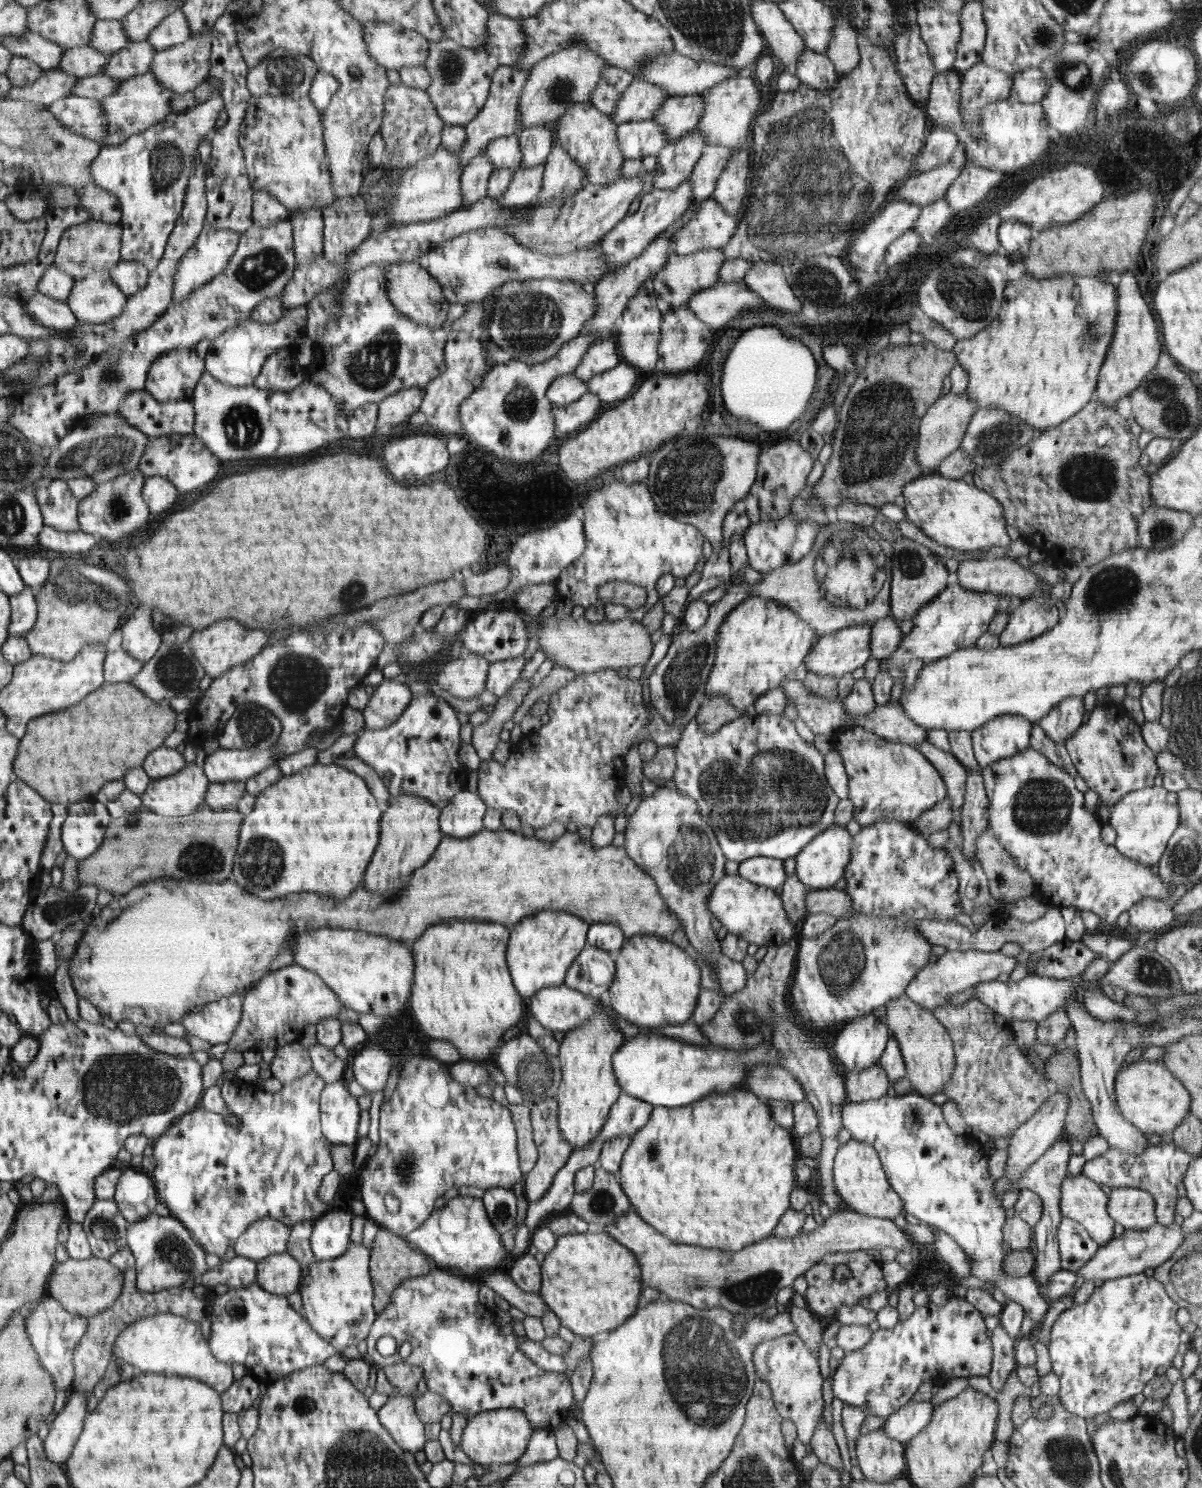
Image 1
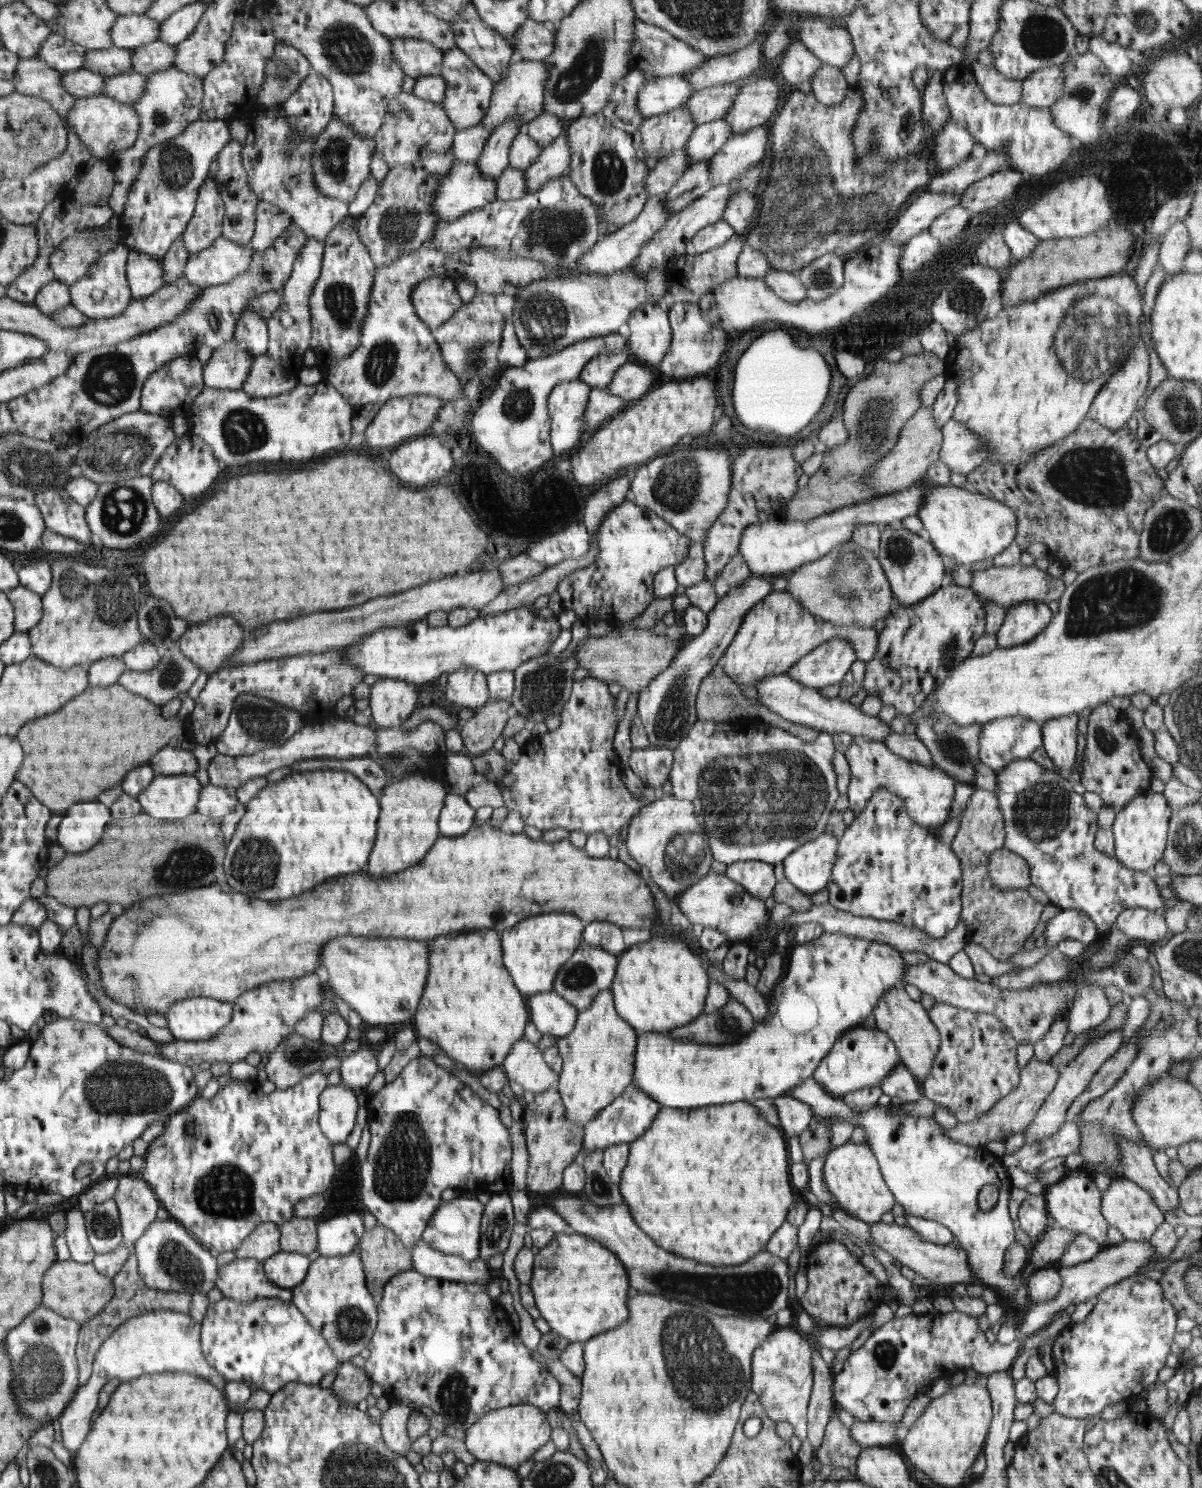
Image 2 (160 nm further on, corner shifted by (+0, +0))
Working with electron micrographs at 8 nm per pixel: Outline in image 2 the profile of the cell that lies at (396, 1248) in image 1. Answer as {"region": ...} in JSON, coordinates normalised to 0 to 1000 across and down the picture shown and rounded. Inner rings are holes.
{"region":[[[314,823],[310,826],[304,827],[299,833],[305,864],[314,876],[324,860],[344,852],[342,840],[333,833],[330,829]]]}

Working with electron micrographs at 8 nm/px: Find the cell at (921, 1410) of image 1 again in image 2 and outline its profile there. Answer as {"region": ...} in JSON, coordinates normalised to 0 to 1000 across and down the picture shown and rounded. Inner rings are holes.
{"region":[[[712,955],[707,960],[708,966],[715,969],[717,974],[723,972],[745,972],[748,970],[745,964],[748,956]]]}

